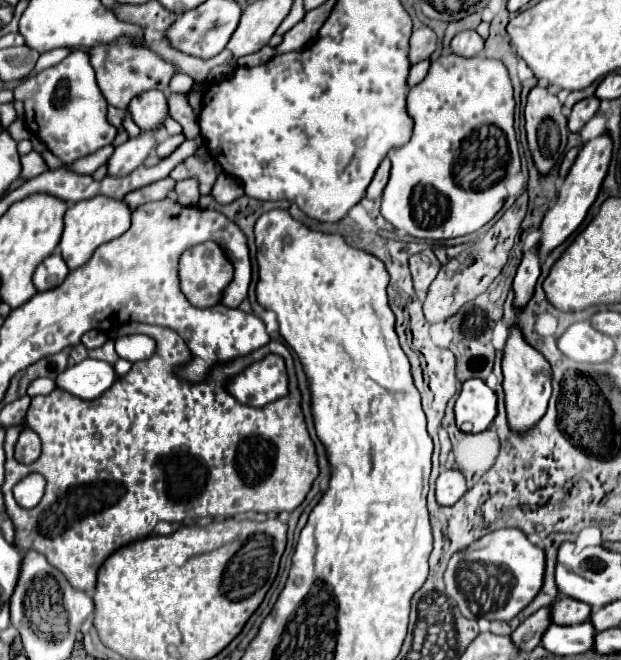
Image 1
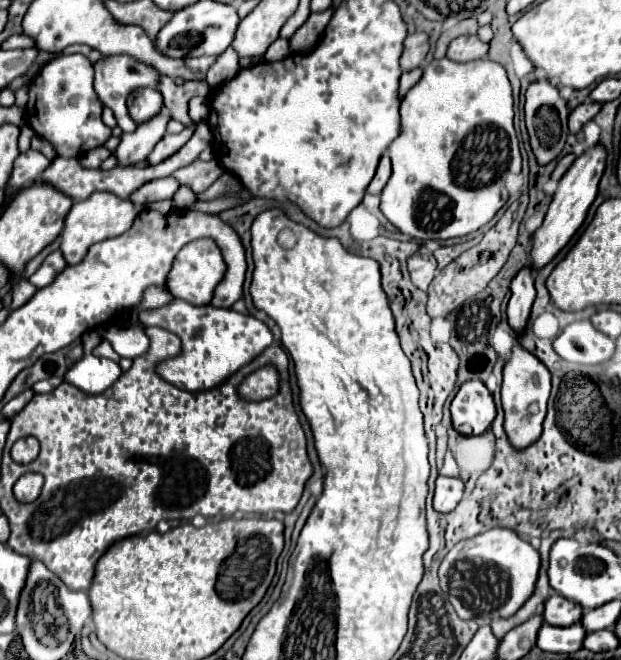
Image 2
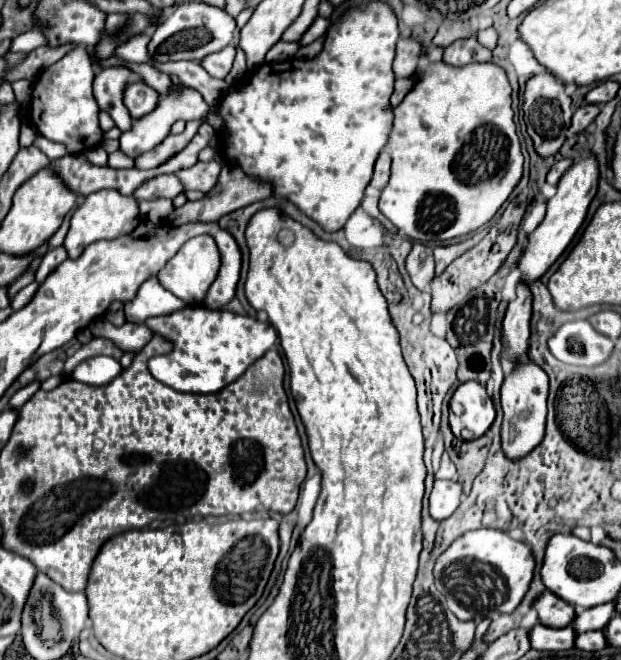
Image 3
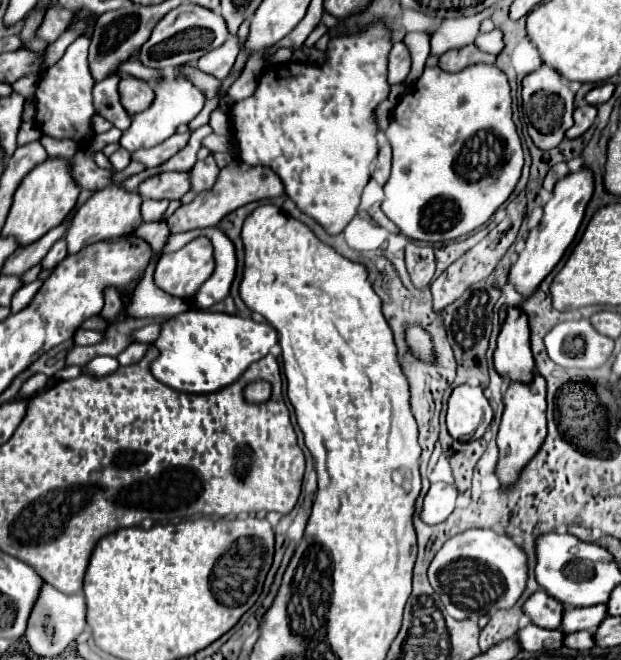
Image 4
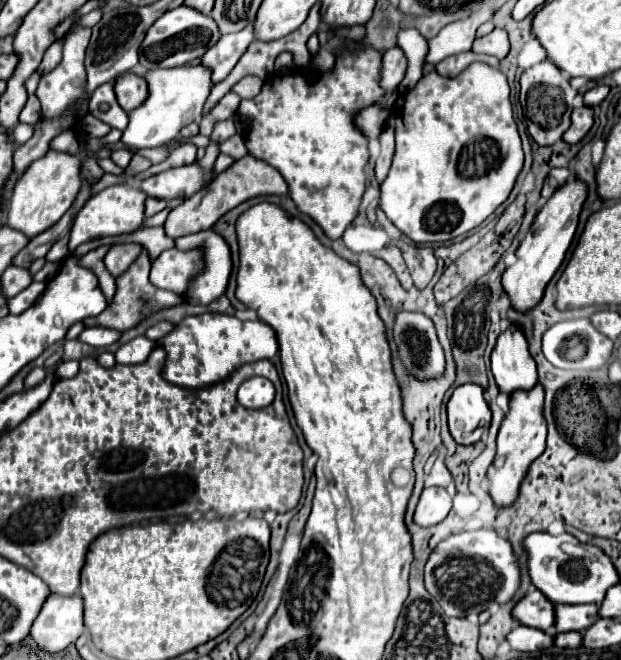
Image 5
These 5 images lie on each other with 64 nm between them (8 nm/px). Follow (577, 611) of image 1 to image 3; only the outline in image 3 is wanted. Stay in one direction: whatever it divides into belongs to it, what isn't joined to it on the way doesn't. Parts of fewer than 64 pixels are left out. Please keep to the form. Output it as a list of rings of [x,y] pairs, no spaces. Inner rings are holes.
[[[544,592],[538,602],[534,602],[534,608],[538,610],[538,620],[544,626],[560,628],[560,626],[570,626],[576,612],[568,602],[562,602],[562,598],[556,598],[552,592]]]

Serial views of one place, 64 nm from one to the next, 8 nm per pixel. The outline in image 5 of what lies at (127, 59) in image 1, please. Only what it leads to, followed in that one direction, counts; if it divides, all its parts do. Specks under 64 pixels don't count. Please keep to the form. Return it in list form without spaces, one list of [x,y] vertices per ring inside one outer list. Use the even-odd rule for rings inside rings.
[[[106,82],[106,84],[98,86],[92,92],[92,98],[90,98],[88,108],[90,108],[90,114],[94,114],[102,122],[110,124],[112,128],[124,130],[128,126],[128,114],[120,108],[120,104],[116,100],[114,82]]]

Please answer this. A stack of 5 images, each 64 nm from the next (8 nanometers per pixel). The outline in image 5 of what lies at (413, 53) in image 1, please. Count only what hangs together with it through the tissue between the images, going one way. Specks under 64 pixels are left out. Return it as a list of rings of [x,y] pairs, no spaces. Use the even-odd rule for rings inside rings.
[[[394,46],[394,48],[390,48],[390,50],[384,52],[382,80],[380,80],[380,84],[384,86],[384,90],[392,92],[394,88],[398,88],[398,84],[404,80],[406,66],[408,66],[408,60],[406,60],[402,48]]]

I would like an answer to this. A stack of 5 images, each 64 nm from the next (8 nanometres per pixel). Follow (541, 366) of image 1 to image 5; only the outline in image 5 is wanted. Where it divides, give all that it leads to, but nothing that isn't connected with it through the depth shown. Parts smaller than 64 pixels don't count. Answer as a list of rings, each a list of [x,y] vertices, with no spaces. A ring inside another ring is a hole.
[[[538,382],[532,390],[514,390],[510,396],[510,408],[502,420],[500,432],[498,432],[498,452],[488,468],[488,476],[492,480],[490,494],[496,502],[496,506],[510,506],[516,496],[520,482],[526,476],[528,466],[544,452],[546,444],[546,420],[544,420],[544,388]]]

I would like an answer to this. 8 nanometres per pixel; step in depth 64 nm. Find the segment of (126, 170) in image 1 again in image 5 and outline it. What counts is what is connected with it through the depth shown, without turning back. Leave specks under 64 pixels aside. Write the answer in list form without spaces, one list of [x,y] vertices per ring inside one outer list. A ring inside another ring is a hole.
[[[196,64],[196,66],[180,66],[172,70],[148,70],[144,74],[148,82],[150,96],[146,98],[144,106],[132,110],[130,124],[122,134],[122,142],[130,148],[156,148],[166,144],[168,140],[176,138],[180,134],[180,128],[198,122],[202,106],[210,94],[212,80],[210,80],[210,70]]]

